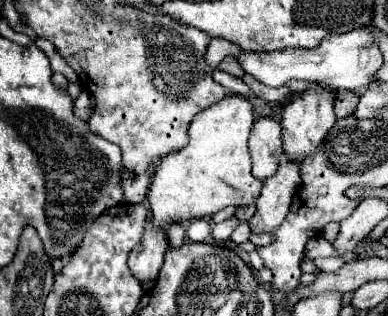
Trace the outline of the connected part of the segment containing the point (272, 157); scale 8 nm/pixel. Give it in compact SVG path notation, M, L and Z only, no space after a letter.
M258 116L254 120L248 150L252 158L252 174L260 180L272 176L284 156L280 130L282 130L282 124L274 118Z

